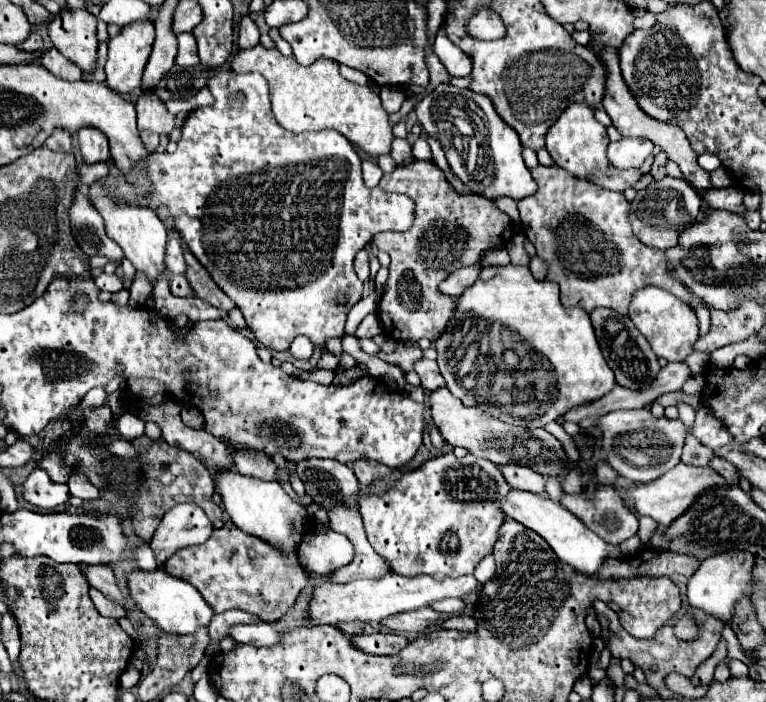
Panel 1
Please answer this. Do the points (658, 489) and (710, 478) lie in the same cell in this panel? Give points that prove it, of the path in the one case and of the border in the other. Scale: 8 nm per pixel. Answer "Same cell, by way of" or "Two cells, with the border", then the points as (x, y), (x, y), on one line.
Same cell, by way of (684, 491)

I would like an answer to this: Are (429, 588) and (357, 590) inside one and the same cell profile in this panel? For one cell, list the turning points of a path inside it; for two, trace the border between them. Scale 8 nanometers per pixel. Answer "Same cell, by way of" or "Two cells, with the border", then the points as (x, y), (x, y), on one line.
Same cell, by way of (423, 596)

